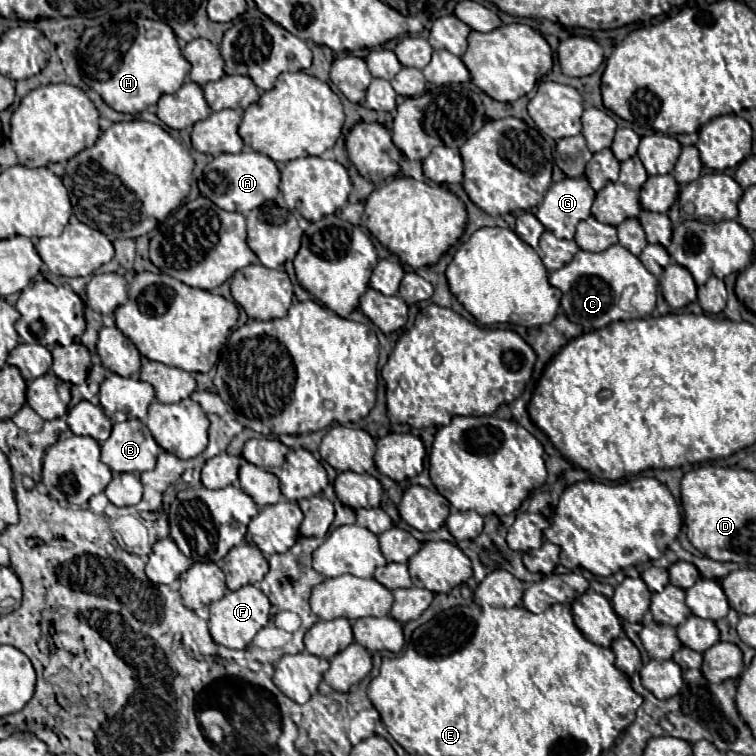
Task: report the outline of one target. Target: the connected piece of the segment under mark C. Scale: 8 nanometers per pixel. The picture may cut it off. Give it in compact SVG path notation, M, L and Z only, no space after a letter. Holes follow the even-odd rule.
M621 244L609 246L605 252L585 252L579 250L577 256L565 264L563 268L549 274L549 284L559 288L563 292L561 296L561 308L565 316L581 324L585 332L599 330L615 320L631 320L631 318L643 318L649 316L655 310L655 298L657 298L657 278L641 264L637 256L631 252L625 252ZM627 286L637 286L637 296L633 296L635 312L623 312L619 308L621 292Z

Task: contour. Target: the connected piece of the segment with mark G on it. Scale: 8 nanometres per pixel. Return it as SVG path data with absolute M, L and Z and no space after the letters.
M563 178L551 184L537 210L539 222L557 238L573 240L575 226L591 216L595 190L587 178Z

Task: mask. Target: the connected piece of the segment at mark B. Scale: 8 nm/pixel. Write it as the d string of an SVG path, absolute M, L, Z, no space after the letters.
M141 420L113 424L109 440L101 444L101 460L115 472L141 474L155 468L159 446Z

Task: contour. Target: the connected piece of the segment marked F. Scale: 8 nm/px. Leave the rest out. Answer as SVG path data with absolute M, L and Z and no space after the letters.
M243 586L239 590L225 590L225 596L213 604L209 604L209 612L211 612L211 618L209 618L209 634L211 638L225 646L225 648L247 648L253 640L253 636L269 622L269 600L267 596L255 588L255 586Z

